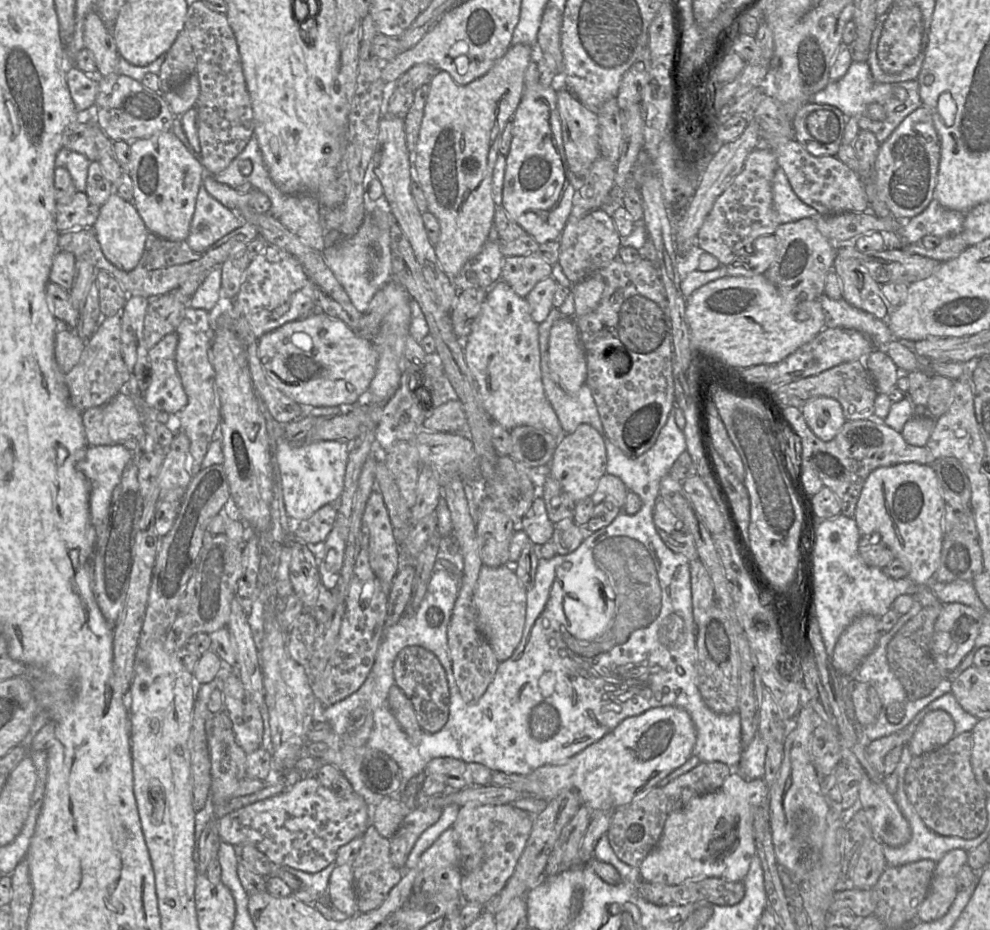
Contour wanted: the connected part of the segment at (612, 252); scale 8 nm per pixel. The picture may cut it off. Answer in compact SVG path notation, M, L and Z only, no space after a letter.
M595 209L577 222L567 221L560 235L560 254L557 262L567 278L578 283L607 266L618 255L620 247L621 236L612 216L604 209Z

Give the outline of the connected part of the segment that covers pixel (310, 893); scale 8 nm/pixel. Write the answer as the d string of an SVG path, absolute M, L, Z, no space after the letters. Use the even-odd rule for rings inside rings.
M336 861L317 873L308 873L292 867L276 865L278 869L285 869L299 879L301 886L293 892L296 898L305 903L315 904L317 901L325 901L331 904L328 898L328 884L331 872L336 867Z

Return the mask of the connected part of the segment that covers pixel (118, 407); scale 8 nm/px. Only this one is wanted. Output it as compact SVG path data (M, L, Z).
M125 390L103 406L102 423L114 443L123 445L127 439L137 438L145 450L145 426L133 400Z

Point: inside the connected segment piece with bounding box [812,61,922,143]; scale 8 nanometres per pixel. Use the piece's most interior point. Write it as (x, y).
(858, 88)

